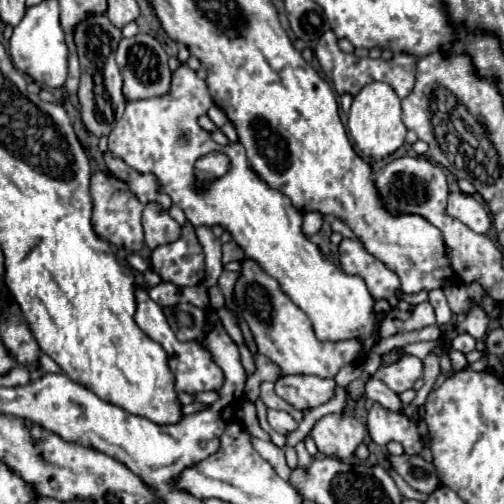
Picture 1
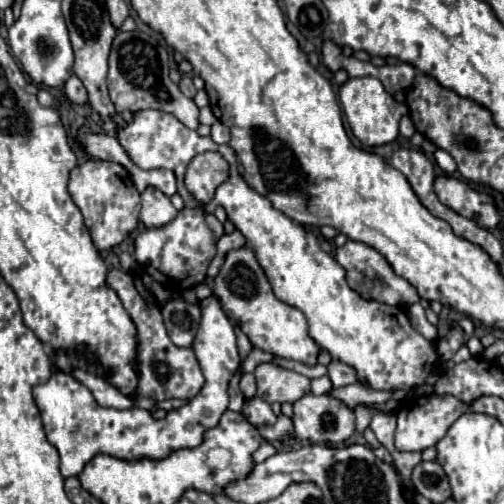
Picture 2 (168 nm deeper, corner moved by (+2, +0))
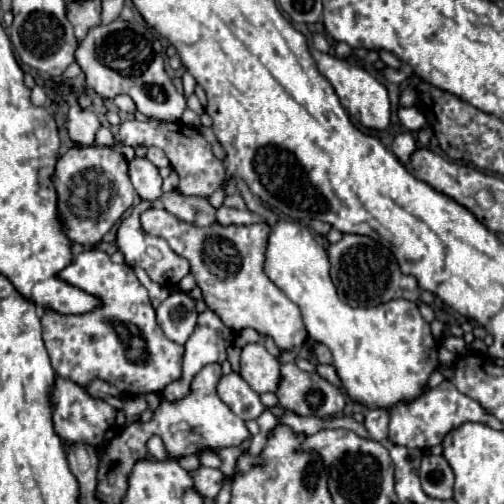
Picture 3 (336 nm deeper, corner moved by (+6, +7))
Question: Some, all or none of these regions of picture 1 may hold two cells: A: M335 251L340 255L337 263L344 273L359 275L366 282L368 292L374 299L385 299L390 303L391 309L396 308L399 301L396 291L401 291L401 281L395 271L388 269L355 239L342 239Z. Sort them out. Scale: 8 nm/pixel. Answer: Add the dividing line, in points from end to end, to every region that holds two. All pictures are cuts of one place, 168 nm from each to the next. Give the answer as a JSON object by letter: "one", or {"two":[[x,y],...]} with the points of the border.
{"A":"one"}

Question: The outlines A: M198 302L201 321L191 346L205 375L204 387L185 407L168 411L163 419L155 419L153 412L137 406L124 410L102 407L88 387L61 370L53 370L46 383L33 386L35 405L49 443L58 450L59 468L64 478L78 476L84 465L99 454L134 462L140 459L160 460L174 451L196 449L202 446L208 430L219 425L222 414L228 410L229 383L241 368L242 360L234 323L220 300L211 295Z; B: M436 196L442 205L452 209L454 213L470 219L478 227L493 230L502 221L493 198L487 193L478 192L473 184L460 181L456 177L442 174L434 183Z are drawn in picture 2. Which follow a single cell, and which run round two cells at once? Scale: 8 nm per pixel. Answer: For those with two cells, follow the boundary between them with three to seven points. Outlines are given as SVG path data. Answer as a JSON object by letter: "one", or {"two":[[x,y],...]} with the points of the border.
{"A":"one","B":"one"}

